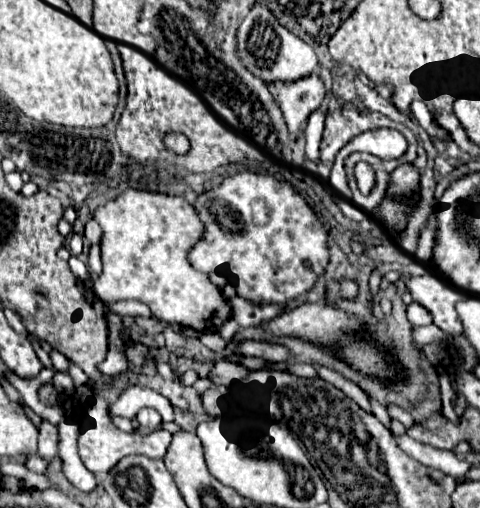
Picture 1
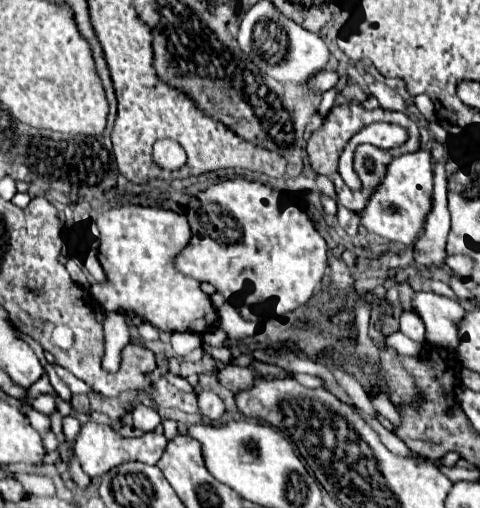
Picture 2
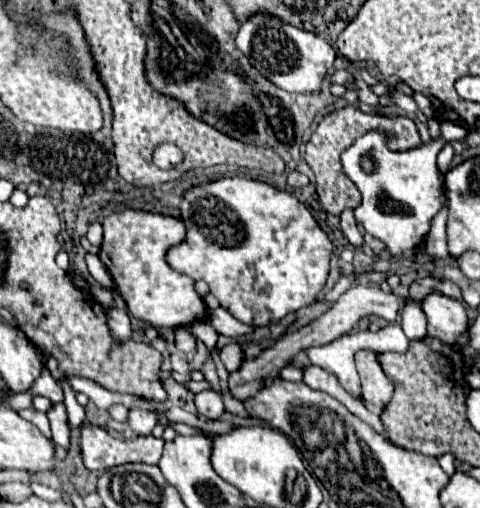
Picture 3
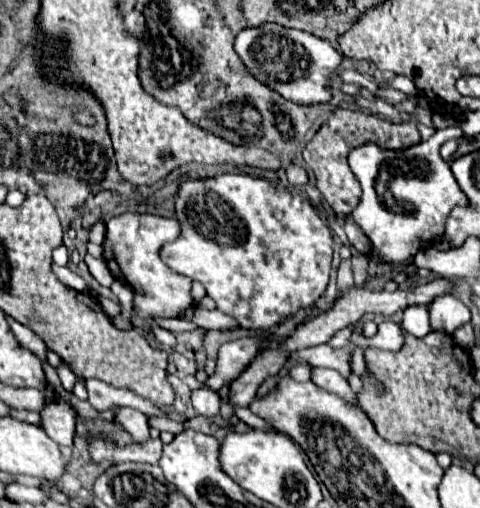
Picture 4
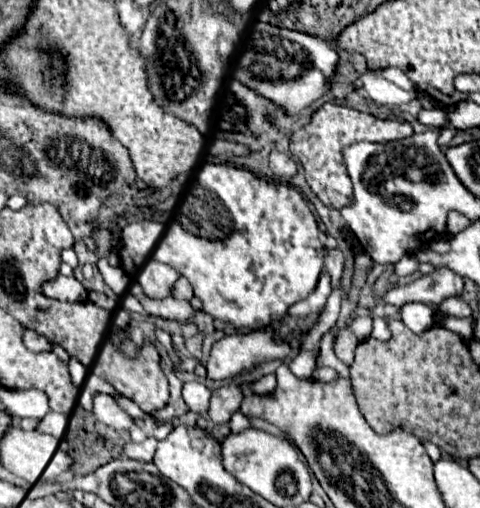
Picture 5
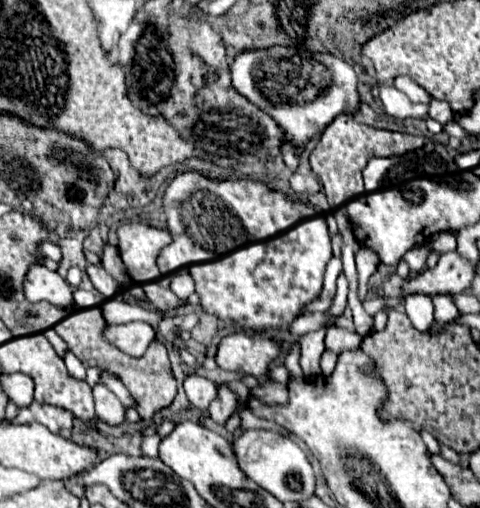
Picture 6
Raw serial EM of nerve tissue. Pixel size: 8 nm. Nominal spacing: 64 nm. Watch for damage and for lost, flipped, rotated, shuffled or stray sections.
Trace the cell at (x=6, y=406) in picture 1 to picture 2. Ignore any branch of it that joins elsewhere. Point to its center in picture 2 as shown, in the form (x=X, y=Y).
(x=5, y=437)

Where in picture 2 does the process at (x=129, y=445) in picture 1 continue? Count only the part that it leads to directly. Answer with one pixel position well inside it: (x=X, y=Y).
(x=98, y=450)

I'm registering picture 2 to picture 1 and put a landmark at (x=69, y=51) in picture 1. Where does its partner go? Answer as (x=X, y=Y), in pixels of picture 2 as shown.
(x=64, y=58)

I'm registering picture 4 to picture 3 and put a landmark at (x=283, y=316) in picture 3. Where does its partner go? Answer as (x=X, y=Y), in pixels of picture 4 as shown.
(x=283, y=316)

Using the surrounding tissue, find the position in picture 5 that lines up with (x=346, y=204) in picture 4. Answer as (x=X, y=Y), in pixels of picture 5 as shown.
(x=335, y=198)

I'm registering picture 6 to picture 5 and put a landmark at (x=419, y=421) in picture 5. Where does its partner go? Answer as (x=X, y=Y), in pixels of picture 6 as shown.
(x=423, y=419)

